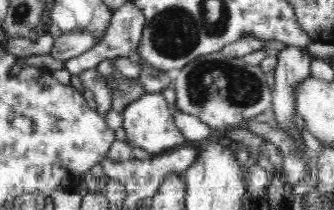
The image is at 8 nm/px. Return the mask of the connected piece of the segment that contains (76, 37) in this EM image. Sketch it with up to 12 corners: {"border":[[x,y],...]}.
{"border":[[89,28],[63,32],[49,56],[64,62],[85,53],[100,37]]}

